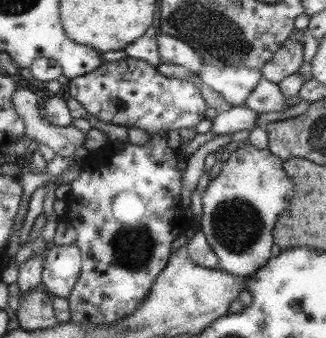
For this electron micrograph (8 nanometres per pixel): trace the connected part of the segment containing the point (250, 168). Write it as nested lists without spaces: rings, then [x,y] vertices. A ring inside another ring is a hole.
[[[247,143],[230,148],[229,157],[222,162],[218,176],[210,179],[206,190],[201,194],[201,227],[198,230],[216,255],[218,269],[232,276],[249,277],[268,262],[274,222],[292,196],[292,184],[284,172],[283,160],[274,156],[267,148],[257,149]]]

